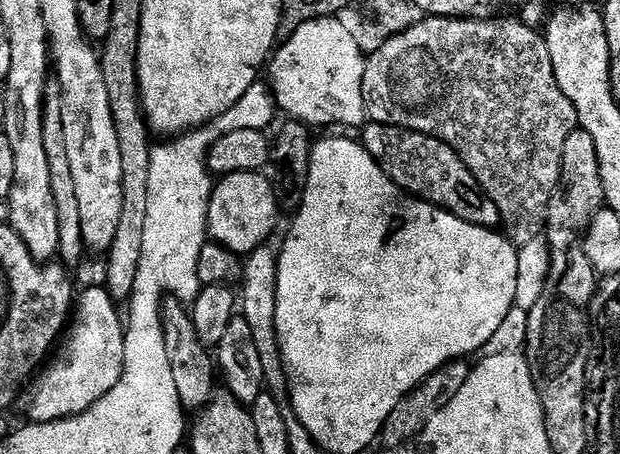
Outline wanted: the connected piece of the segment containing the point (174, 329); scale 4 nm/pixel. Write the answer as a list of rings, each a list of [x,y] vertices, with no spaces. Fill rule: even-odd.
[[[172,298],[162,300],[161,325],[163,326],[163,342],[167,345],[167,362],[171,362],[171,375],[175,382],[175,391],[179,394],[179,402],[182,408],[196,414],[206,404],[213,401],[218,391],[219,376],[215,371],[214,357],[210,349],[199,342],[190,309],[182,301]]]

